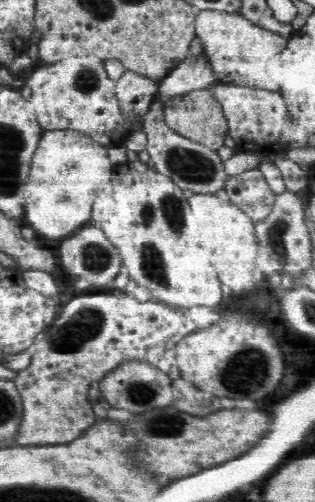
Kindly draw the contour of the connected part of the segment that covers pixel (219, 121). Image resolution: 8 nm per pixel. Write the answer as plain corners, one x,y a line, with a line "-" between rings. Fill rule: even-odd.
198,89
190,93
177,95
169,99
167,103
165,121
178,134
199,142
212,150
218,150
224,146
224,140
229,135
229,123
226,122
222,105
210,93
210,89

